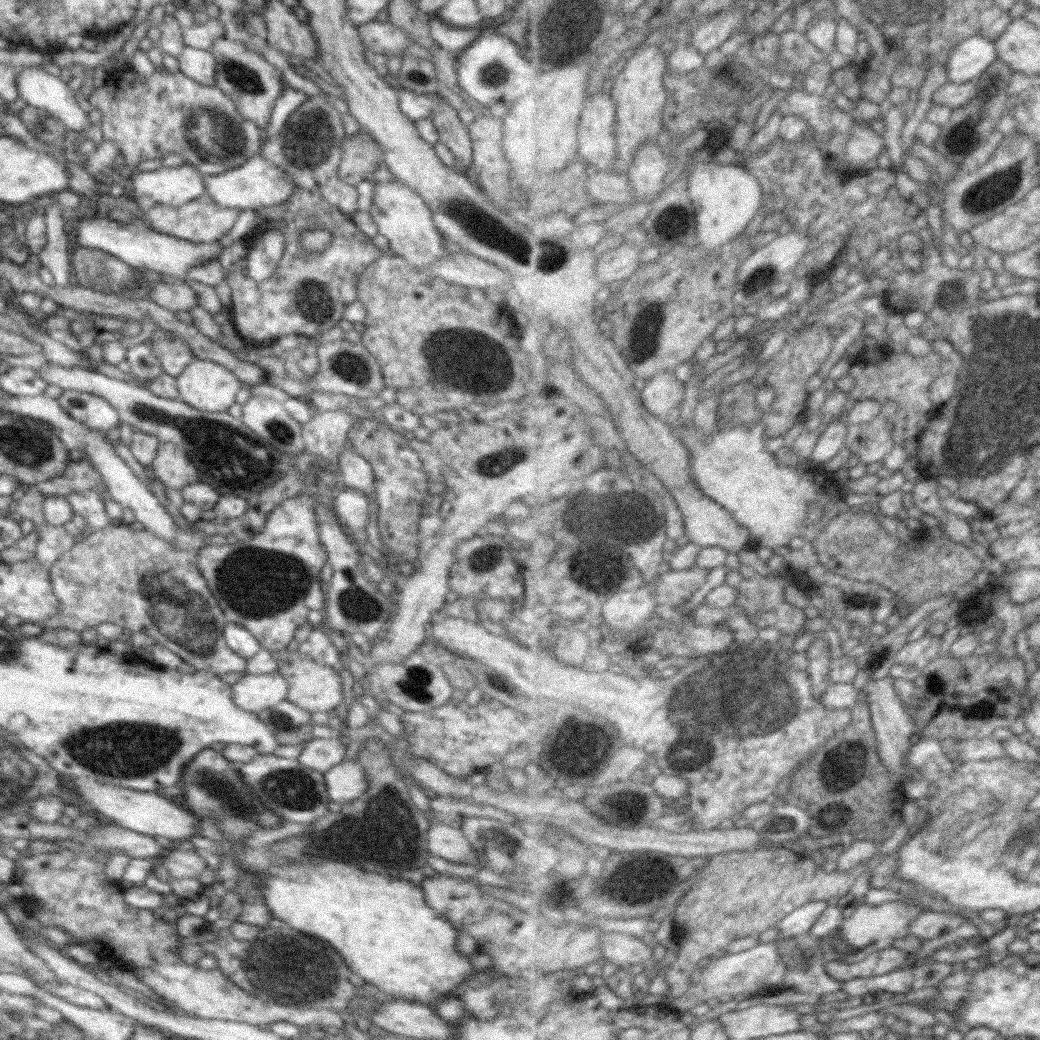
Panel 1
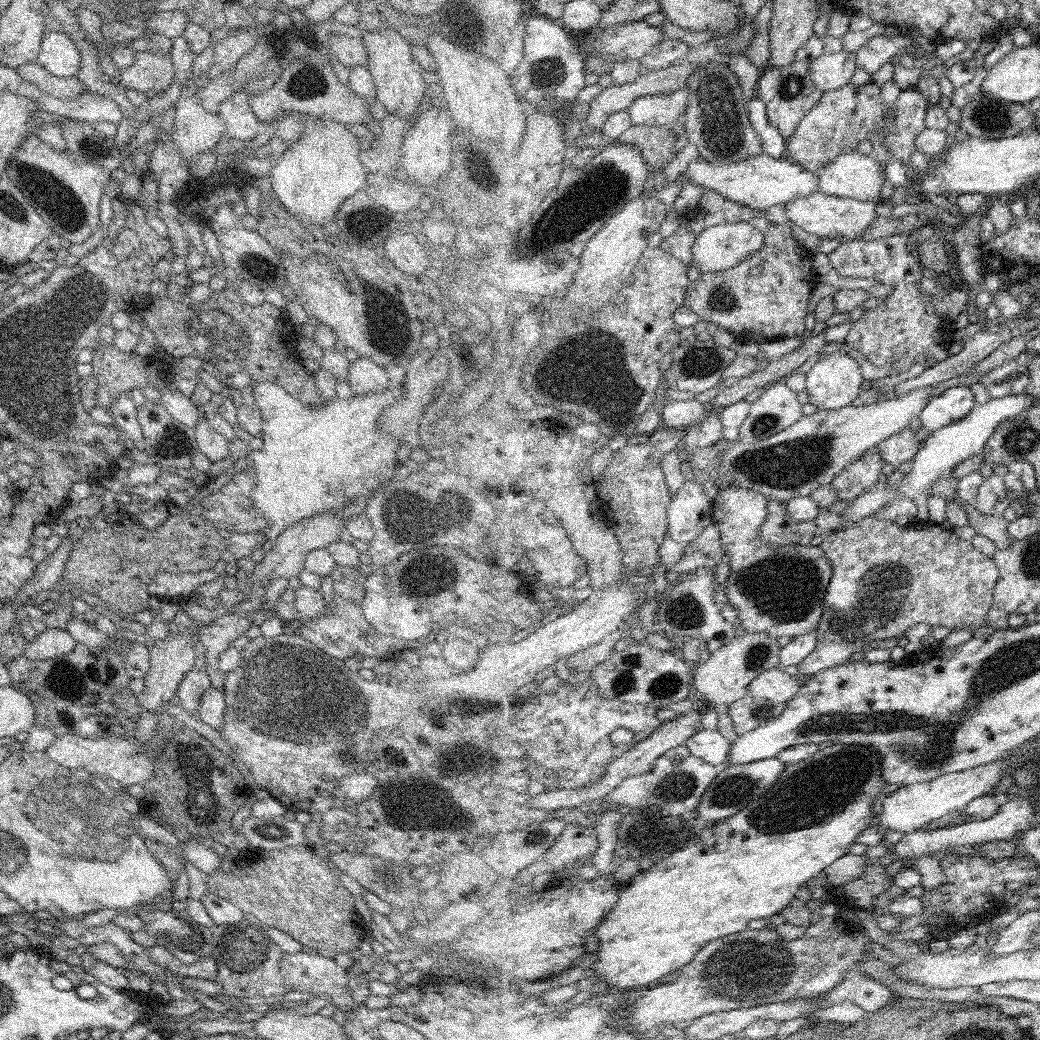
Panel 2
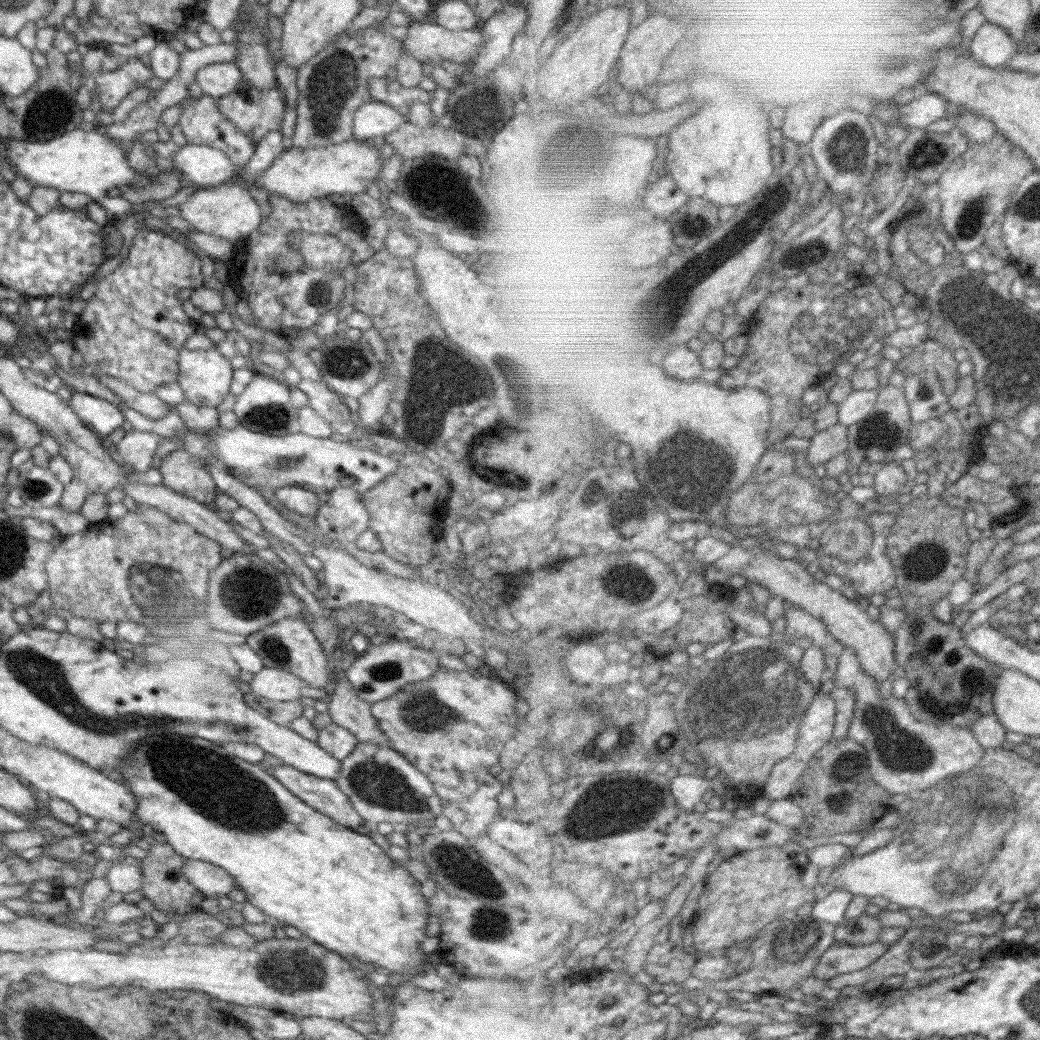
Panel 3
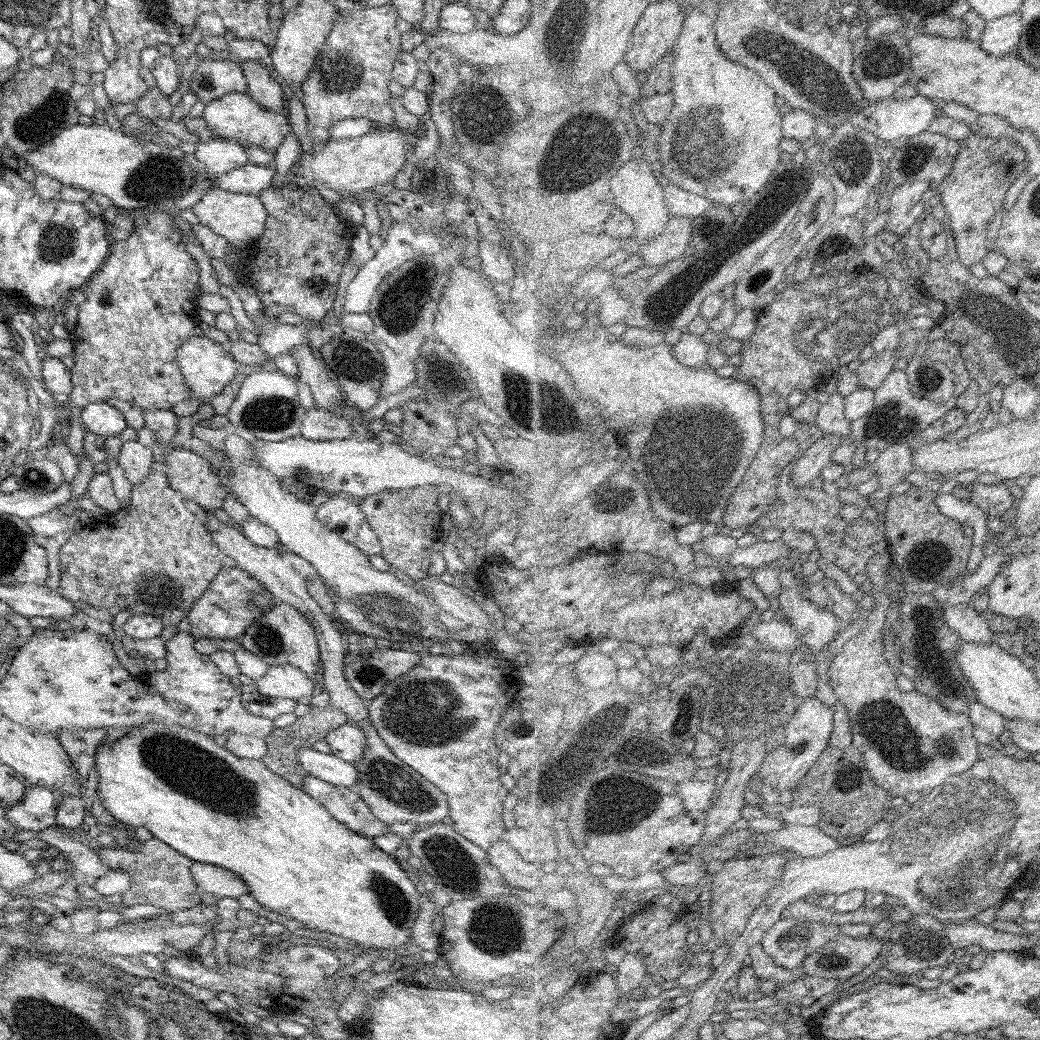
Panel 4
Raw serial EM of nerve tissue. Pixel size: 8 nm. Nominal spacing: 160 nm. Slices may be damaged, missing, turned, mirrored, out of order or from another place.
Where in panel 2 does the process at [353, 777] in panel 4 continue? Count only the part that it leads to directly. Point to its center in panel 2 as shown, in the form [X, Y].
[939, 712]

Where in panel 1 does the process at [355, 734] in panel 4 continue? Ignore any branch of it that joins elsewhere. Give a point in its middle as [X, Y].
[319, 754]

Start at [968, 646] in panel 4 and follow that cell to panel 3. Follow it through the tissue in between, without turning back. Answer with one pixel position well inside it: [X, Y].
[1022, 704]

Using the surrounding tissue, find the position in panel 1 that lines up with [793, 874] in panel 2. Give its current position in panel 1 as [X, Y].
[246, 874]

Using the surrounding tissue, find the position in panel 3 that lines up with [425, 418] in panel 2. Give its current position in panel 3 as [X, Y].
[614, 418]

